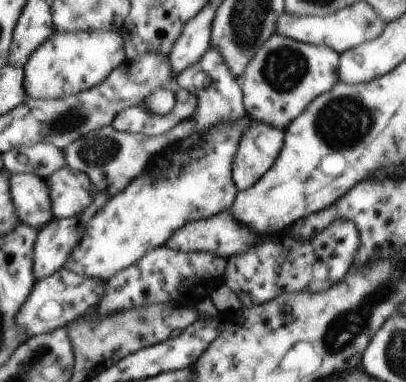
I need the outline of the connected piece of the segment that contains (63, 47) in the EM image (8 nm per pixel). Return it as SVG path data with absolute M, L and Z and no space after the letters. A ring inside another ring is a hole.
M82 31L59 32L47 40L25 66L25 87L27 96L35 99L59 99L66 95L75 95L102 84L122 63L126 62L127 50L122 32L118 31Z

